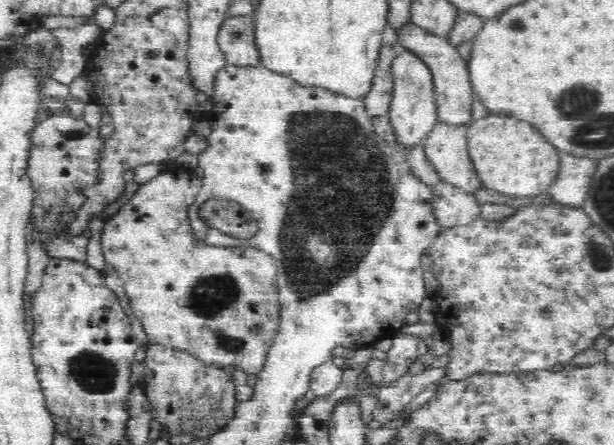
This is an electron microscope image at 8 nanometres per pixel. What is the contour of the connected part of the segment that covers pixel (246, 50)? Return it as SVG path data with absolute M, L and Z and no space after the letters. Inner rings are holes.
M228 16L218 33L219 49L226 65L255 67L261 65L254 36L253 16Z

